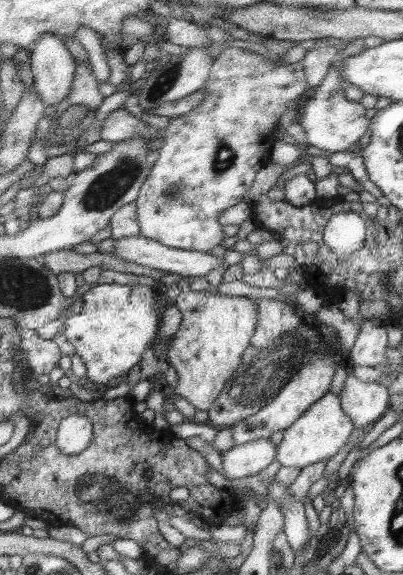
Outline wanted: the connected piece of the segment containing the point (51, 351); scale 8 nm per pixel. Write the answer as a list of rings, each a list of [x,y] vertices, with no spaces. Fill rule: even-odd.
[[[19,327],[21,335],[21,349],[27,355],[26,361],[36,374],[49,374],[59,365],[63,354],[58,345],[51,339],[44,339],[35,330]]]

